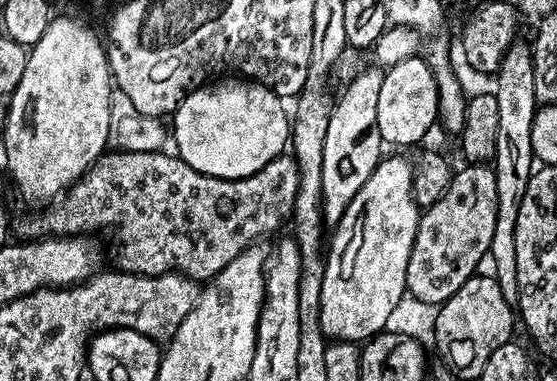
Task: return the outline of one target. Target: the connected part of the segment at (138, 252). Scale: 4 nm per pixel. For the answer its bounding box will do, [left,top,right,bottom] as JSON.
[18,150,300,281]

